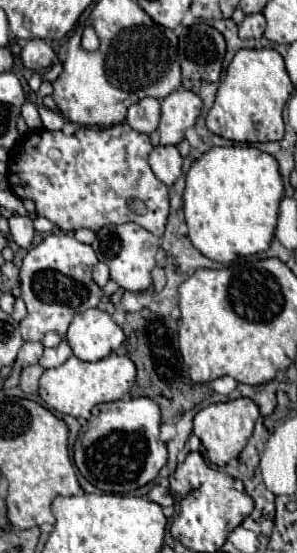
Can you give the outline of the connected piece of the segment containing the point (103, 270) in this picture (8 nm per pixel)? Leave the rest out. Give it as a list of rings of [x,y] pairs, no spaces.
[[[99,262],[99,264],[93,268],[93,280],[95,280],[101,288],[107,284],[107,280],[109,280],[109,268],[107,268],[107,264]]]

